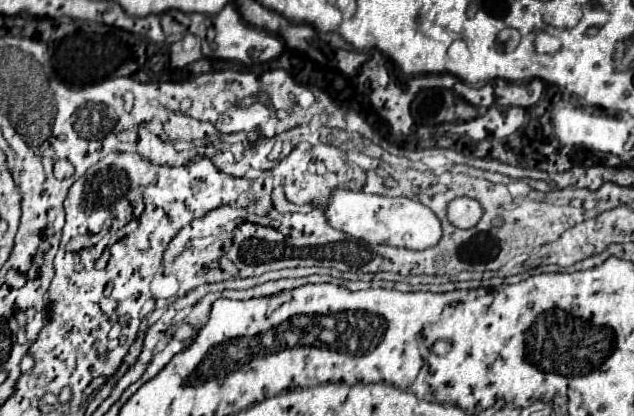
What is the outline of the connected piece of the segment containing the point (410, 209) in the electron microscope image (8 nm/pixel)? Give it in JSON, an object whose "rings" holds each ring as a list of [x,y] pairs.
{"rings":[[[339,186],[331,192],[327,206],[323,208],[323,214],[335,230],[341,230],[353,238],[361,238],[369,244],[389,244],[411,250],[423,250],[435,246],[441,238],[439,218],[427,206],[413,202],[409,198],[377,196],[377,194],[365,194],[361,190],[353,192],[349,188]]]}

